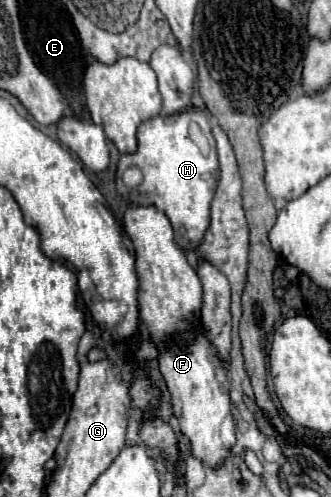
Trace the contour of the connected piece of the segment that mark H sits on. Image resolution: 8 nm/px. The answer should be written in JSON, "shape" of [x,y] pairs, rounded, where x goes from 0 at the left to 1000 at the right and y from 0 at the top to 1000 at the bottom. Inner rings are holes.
{"shape":[[[574,211],[568,219],[520,231],[483,231],[483,235],[453,235],[417,256],[417,300],[411,308],[381,308],[356,324],[356,344],[350,344],[350,376],[356,388],[387,400],[399,412],[465,412],[483,425],[495,425],[526,457],[532,469],[532,489],[550,501],[586,501],[610,485],[610,469],[622,465],[622,453],[634,449],[634,404],[647,396],[653,364],[659,364],[659,320],[653,320],[653,288],[634,264],[628,231]],[[387,336],[429,336],[429,368],[405,380],[381,376],[369,364],[369,348]]]}

